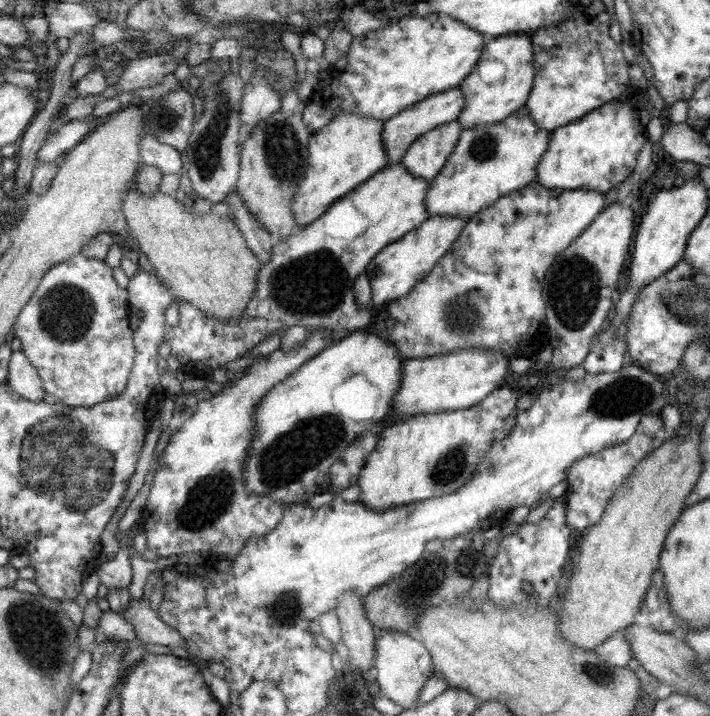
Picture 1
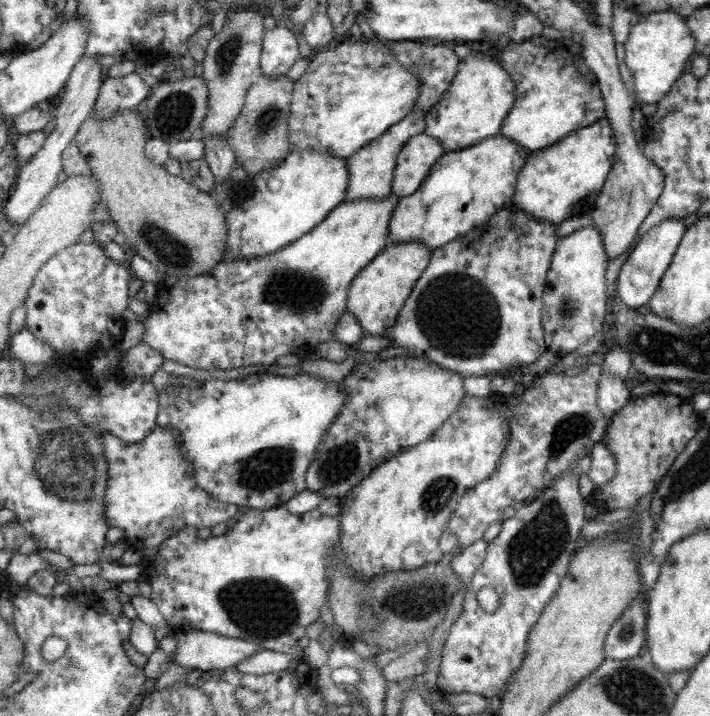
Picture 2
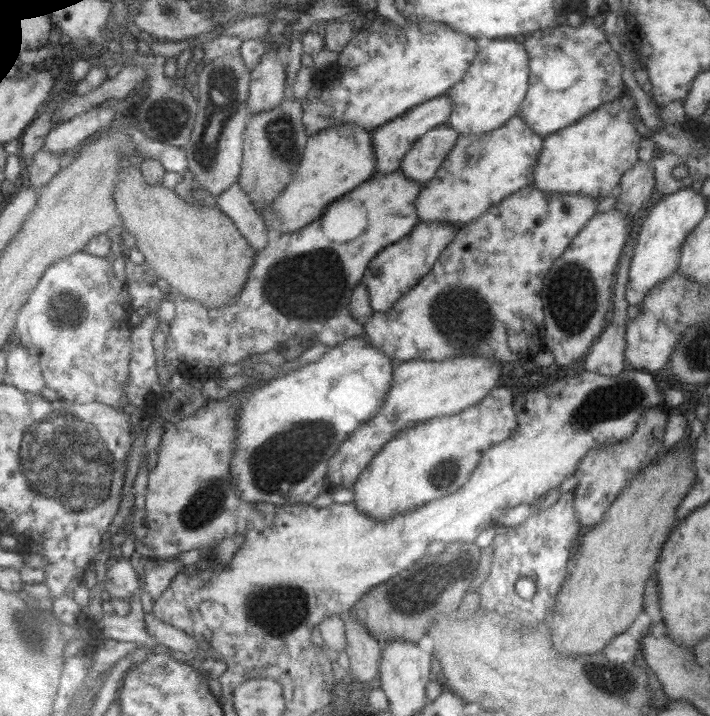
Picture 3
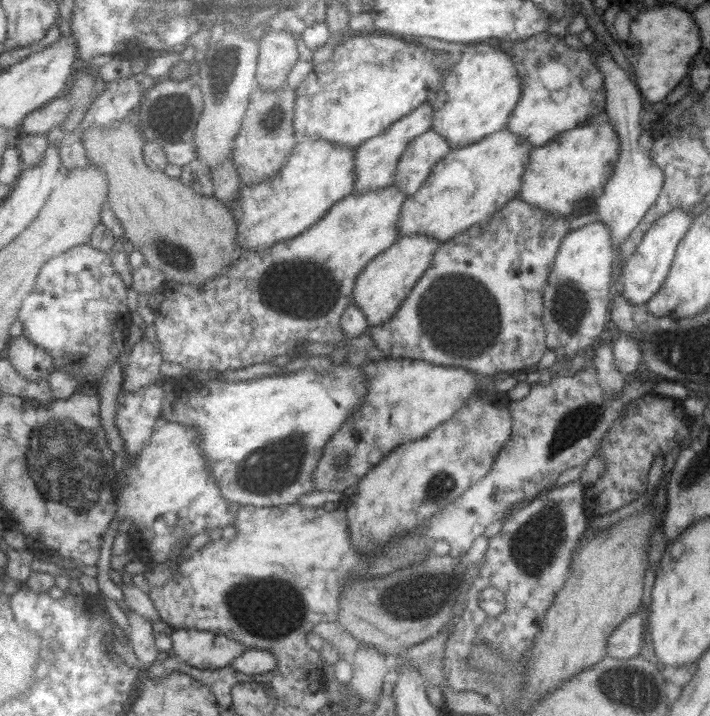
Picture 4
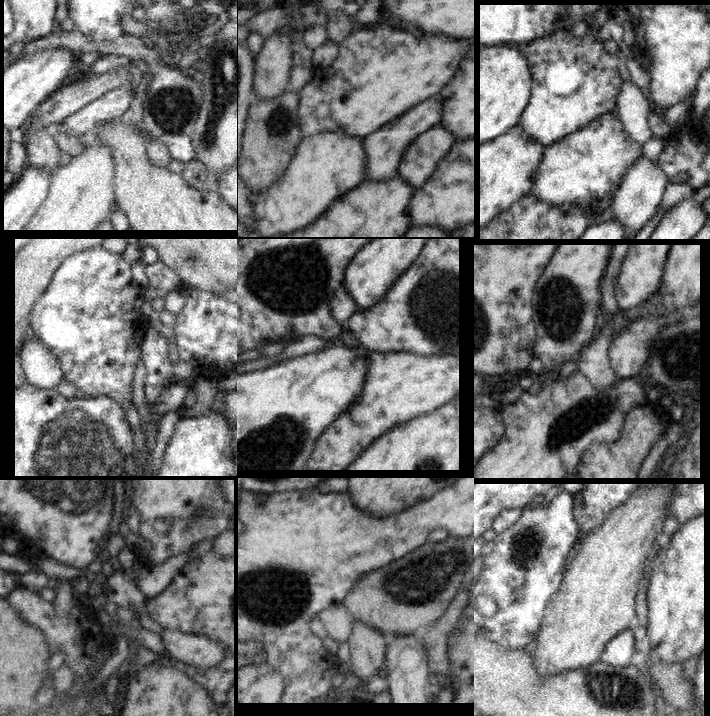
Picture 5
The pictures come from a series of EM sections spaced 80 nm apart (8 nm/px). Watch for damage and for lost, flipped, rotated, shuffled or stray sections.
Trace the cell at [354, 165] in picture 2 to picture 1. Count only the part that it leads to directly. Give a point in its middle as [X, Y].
[398, 133]

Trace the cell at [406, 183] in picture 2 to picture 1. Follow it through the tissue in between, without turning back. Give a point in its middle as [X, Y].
[427, 155]

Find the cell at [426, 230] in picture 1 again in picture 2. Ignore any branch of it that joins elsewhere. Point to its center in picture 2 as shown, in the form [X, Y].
[377, 295]

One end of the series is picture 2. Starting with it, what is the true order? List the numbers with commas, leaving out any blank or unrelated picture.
2, 4, 5, 3, 1

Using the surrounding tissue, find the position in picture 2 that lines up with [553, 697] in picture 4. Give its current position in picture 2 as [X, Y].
[553, 697]

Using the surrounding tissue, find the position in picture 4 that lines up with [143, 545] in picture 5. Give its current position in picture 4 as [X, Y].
[146, 543]

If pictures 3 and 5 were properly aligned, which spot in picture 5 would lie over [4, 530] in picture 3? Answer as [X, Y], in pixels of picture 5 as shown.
[1, 532]

